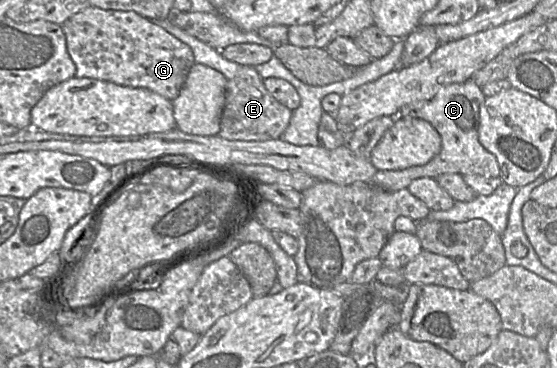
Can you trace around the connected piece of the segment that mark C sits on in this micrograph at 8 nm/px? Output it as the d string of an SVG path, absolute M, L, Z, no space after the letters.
M469 79L463 83L442 87L432 99L402 106L398 118L419 118L429 122L441 136L441 150L425 165L402 170L377 170L372 178L372 184L386 191L399 191L407 188L414 179L422 177L436 179L445 173L498 177L500 169L496 157L487 151L478 139L480 107L485 97L482 89Z

